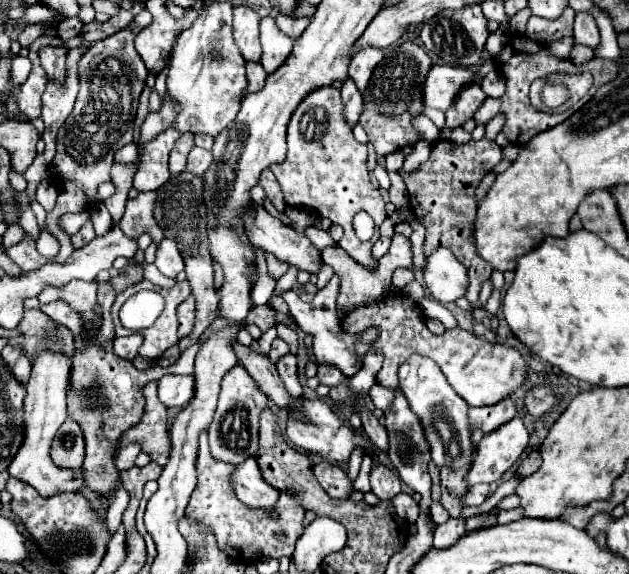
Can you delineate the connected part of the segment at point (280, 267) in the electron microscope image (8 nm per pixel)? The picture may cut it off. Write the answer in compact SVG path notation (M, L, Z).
M264 253L264 257L266 257L266 263L268 263L268 275L270 275L272 279L280 279L280 277L286 273L288 263L276 259L272 253Z

